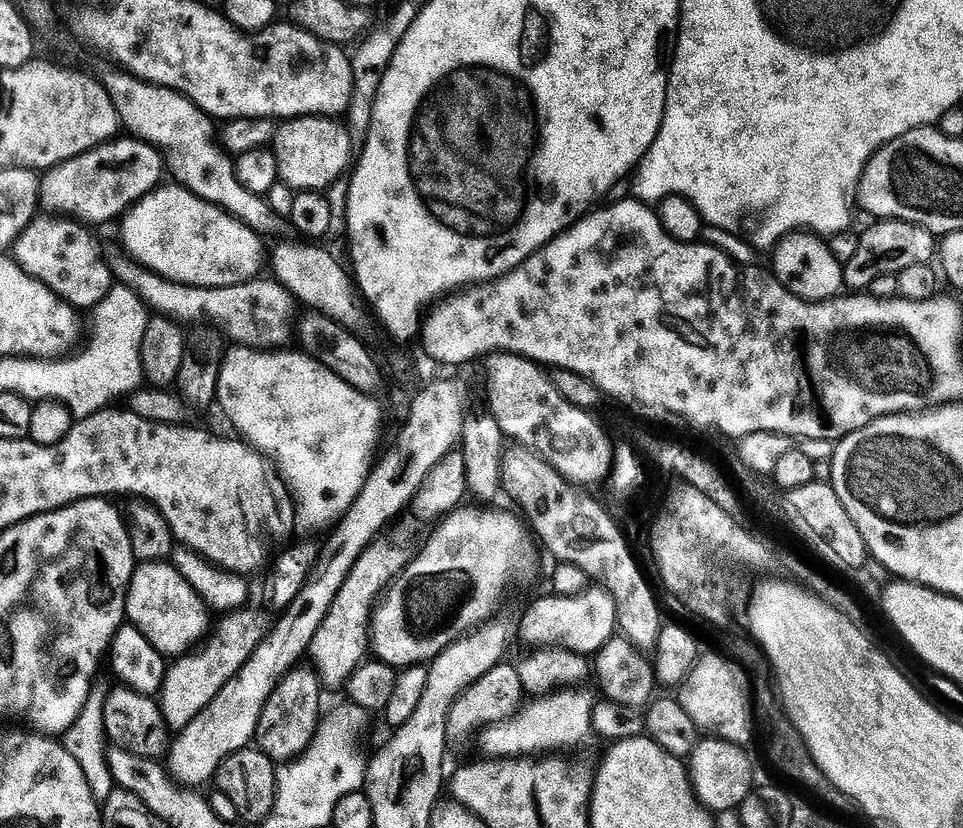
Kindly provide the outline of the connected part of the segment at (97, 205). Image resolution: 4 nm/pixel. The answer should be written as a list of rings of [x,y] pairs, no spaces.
[[[130,136],[119,137],[49,169],[41,177],[39,203],[45,211],[65,214],[88,226],[119,219],[128,208],[161,185],[164,168],[166,172],[163,159],[163,153],[155,146]]]

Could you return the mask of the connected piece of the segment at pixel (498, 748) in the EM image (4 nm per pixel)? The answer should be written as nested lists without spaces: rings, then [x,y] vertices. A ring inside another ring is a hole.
[[[568,686],[563,690],[537,695],[507,720],[483,729],[478,736],[480,748],[488,758],[520,758],[528,754],[524,752],[556,752],[559,748],[576,748],[587,736],[593,735],[592,712],[597,703],[598,696],[587,692],[584,686]]]

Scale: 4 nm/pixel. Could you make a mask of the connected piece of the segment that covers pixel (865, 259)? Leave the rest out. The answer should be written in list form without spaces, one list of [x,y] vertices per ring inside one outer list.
[[[879,221],[873,223],[863,235],[859,237],[859,248],[853,258],[845,265],[845,287],[854,292],[864,292],[878,278],[878,274],[890,276],[899,273],[916,264],[929,264],[936,256],[936,240],[933,233],[924,228],[904,221]]]

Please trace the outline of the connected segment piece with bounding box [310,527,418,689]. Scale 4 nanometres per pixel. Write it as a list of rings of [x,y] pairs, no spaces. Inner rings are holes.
[[[394,528],[373,540],[364,549],[364,553],[356,561],[354,570],[350,570],[346,582],[342,582],[342,590],[338,590],[318,634],[314,634],[310,660],[312,656],[311,663],[325,689],[336,688],[339,684],[341,687],[355,674],[357,668],[365,663],[364,655],[369,655],[370,652],[370,625],[374,609],[385,589],[417,556],[418,544],[416,546],[415,530]]]

